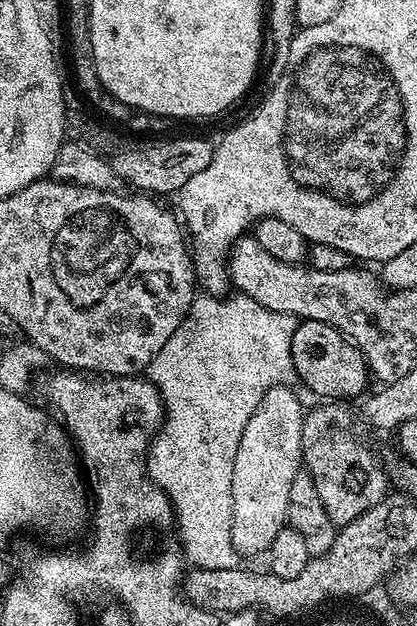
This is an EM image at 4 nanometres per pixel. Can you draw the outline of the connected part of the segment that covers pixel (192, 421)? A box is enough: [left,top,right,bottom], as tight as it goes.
[147,294,299,570]

